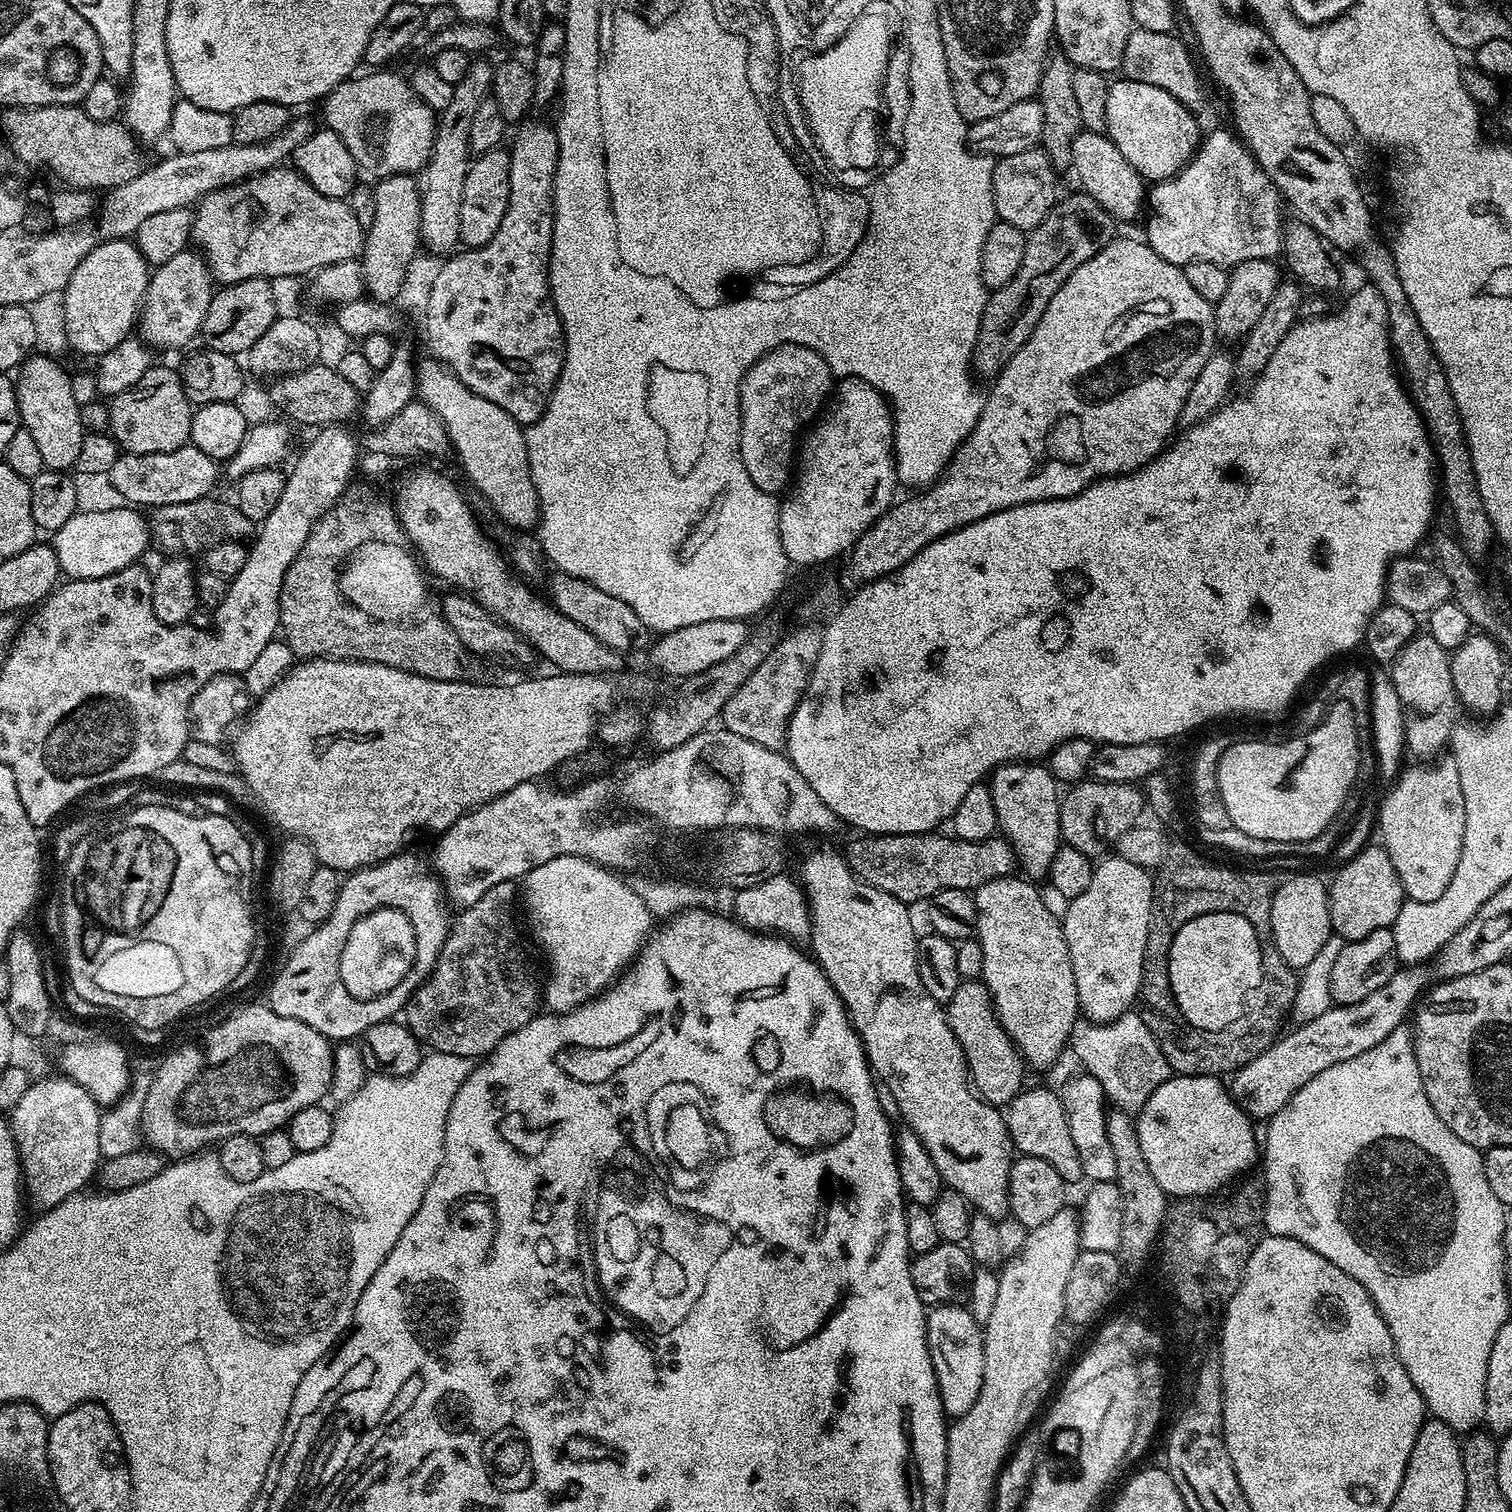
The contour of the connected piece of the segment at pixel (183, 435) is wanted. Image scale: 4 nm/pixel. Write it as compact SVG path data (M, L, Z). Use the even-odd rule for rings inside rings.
M154 366L110 404L112 426L110 435L124 452L134 454L166 454L178 450L190 440L190 426L194 405L189 400L179 371Z

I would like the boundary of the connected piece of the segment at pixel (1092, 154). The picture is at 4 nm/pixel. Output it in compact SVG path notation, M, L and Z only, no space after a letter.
M1081 130L1072 143L1071 171L1076 171L1083 191L1094 202L1101 204L1117 222L1132 220L1143 211L1146 202L1146 181L1126 158L1122 158L1122 150L1114 146L1107 134Z

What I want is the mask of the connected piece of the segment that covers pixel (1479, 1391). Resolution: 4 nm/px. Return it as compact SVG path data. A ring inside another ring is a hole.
M1401 1026L1394 1030L1394 1034L1390 1034L1390 1038L1378 1042L1378 1046L1374 1046L1374 1050L1366 1050L1366 1054L1358 1054L1358 1058L1338 1062L1334 1066L1330 1066L1330 1070L1322 1070L1322 1074L1310 1078L1310 1082L1306 1082L1306 1086L1302 1086L1302 1090L1298 1090L1298 1094L1294 1094L1294 1098L1290 1098L1290 1102L1286 1102L1284 1108L1278 1110L1278 1114L1274 1114L1272 1119L1267 1121L1268 1133L1265 1136L1263 1133L1262 1136L1262 1164L1264 1160L1262 1223L1264 1222L1265 1226L1268 1227L1265 1228L1267 1235L1289 1236L1306 1246L1310 1246L1310 1250L1322 1254L1322 1258L1326 1258L1326 1262L1334 1262L1334 1266L1338 1266L1338 1270L1342 1270L1342 1274L1350 1274L1350 1278L1357 1280L1372 1295L1372 1300L1375 1302L1381 1318L1386 1322L1386 1326L1394 1338L1396 1353L1406 1370L1406 1374L1410 1374L1414 1386L1422 1394L1425 1409L1435 1419L1446 1422L1446 1426L1450 1426L1456 1433L1467 1434L1477 1431L1481 1427L1484 1411L1486 1410L1486 1366L1490 1362L1490 1346L1494 1342L1498 1330L1502 1330L1502 1326L1510 1319L1510 1312L1508 1312L1510 1286L1504 1281L1504 1218L1506 1206L1502 1202L1498 1202L1498 1197L1490 1191L1490 1185L1486 1183L1486 1170L1484 1169L1484 1158L1481 1149L1470 1146L1470 1142L1462 1142L1462 1138L1458 1138L1458 1134L1454 1134L1454 1130L1450 1130L1450 1126L1446 1126L1446 1122L1442 1122L1442 1118L1438 1118L1438 1114L1434 1114L1434 1106L1430 1106L1430 1098L1426 1098L1426 1090L1422 1086L1422 1078L1418 1070L1418 1058L1414 1054L1414 1046L1412 1045L1413 1035L1414 1032L1411 1027Z

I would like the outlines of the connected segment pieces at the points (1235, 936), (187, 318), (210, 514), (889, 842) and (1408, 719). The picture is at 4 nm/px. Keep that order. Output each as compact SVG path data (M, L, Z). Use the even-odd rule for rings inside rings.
M1210 913L1202 914L1190 922L1186 922L1173 936L1173 944L1169 948L1170 986L1173 987L1174 998L1177 999L1180 1014L1186 1014L1192 1024L1204 1024L1204 1028L1219 1028L1227 1024L1240 1012L1240 999L1248 988L1253 988L1256 980L1261 980L1262 950L1258 934L1254 926L1241 914Z
M196 250L174 254L170 262L159 265L149 275L148 290L140 305L138 336L153 349L180 348L201 335L203 320L210 310L214 293L212 272L203 255Z
M205 498L186 502L185 504L167 504L161 508L151 509L150 536L164 554L205 554L212 547L228 541L247 541L254 532L254 521L246 518L235 503L217 498Z
M936 832L897 836L864 834L849 846L846 859L850 870L863 884L874 886L909 906L915 906L919 900L931 901L938 890L967 892L1017 871L1016 852L1003 838L975 842L957 840L952 834L940 835Z
M1418 634L1412 638L1396 656L1390 668L1391 678L1400 698L1403 720L1405 728L1405 747L1418 758L1425 760L1435 759L1444 748L1449 745L1452 736L1452 729L1456 725L1456 708L1458 709L1458 697L1456 687L1453 684L1453 678L1450 674L1451 659L1447 649L1439 646L1432 636L1427 634Z

